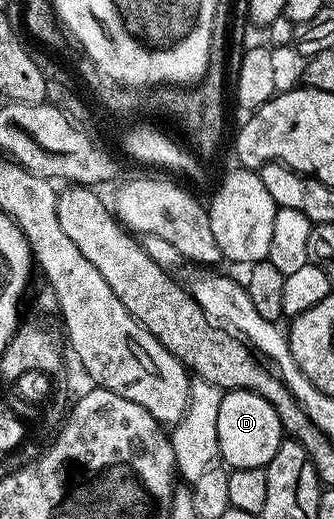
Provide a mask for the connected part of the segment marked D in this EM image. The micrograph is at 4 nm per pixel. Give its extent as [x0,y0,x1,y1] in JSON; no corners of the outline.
[217,388,285,469]

